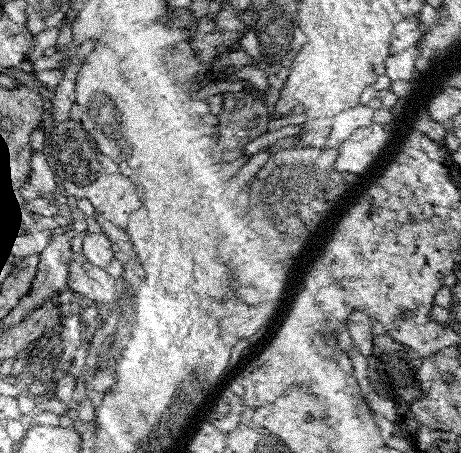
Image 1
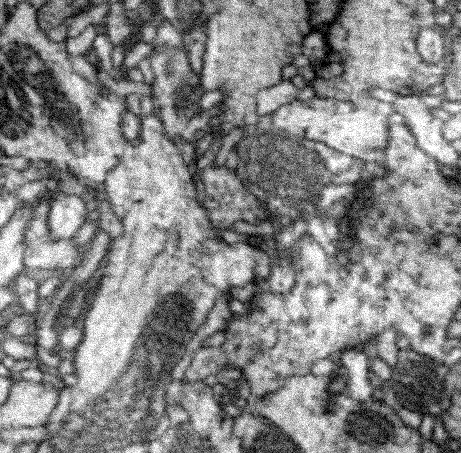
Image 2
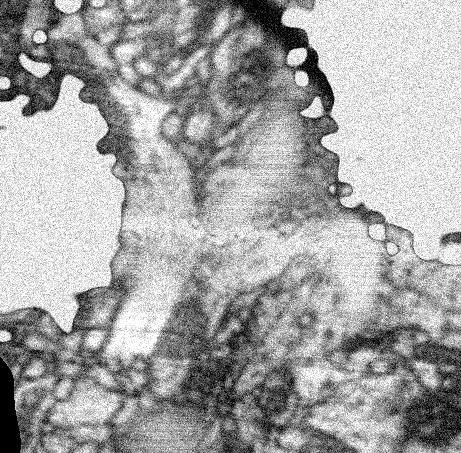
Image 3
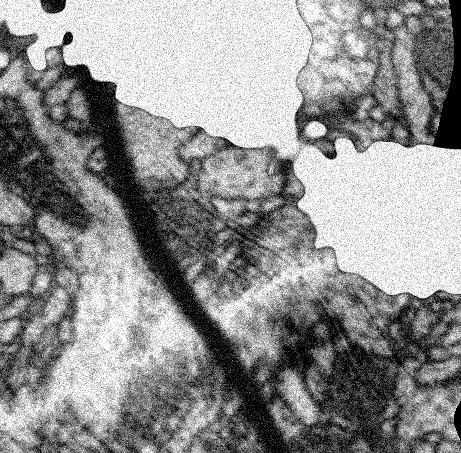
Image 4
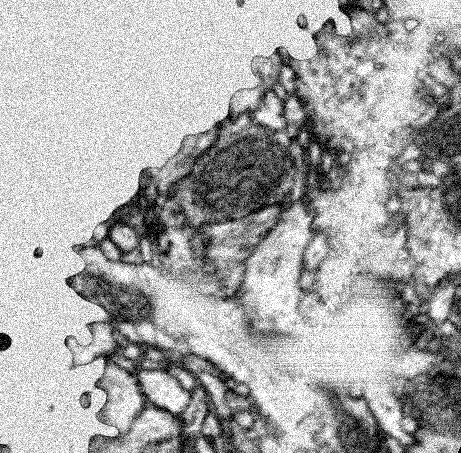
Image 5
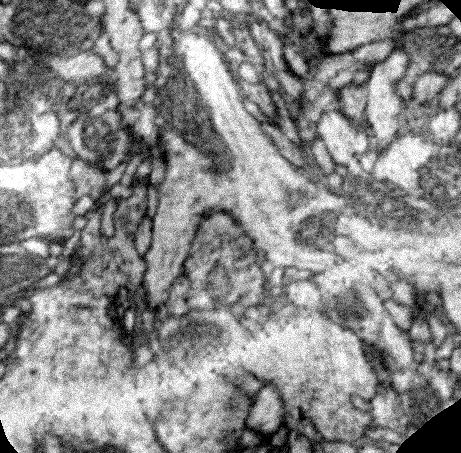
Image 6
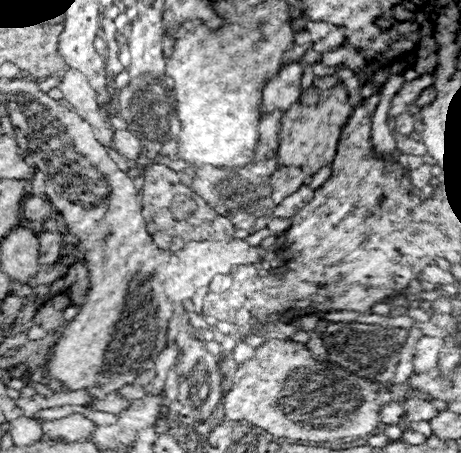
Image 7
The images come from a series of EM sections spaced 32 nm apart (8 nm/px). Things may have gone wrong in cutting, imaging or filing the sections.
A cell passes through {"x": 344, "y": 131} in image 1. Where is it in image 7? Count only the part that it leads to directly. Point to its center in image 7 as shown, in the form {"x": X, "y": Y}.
{"x": 289, "y": 82}

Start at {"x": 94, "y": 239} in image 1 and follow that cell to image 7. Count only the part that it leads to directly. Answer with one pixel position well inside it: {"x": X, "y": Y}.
{"x": 21, "y": 257}

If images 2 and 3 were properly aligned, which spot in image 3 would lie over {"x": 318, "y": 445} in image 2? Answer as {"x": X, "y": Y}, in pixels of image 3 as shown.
{"x": 378, "y": 448}

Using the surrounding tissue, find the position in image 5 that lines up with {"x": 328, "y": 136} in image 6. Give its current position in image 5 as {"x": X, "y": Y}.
{"x": 179, "y": 391}

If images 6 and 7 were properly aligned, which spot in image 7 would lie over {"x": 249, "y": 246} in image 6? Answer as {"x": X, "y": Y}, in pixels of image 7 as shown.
{"x": 145, "y": 210}

